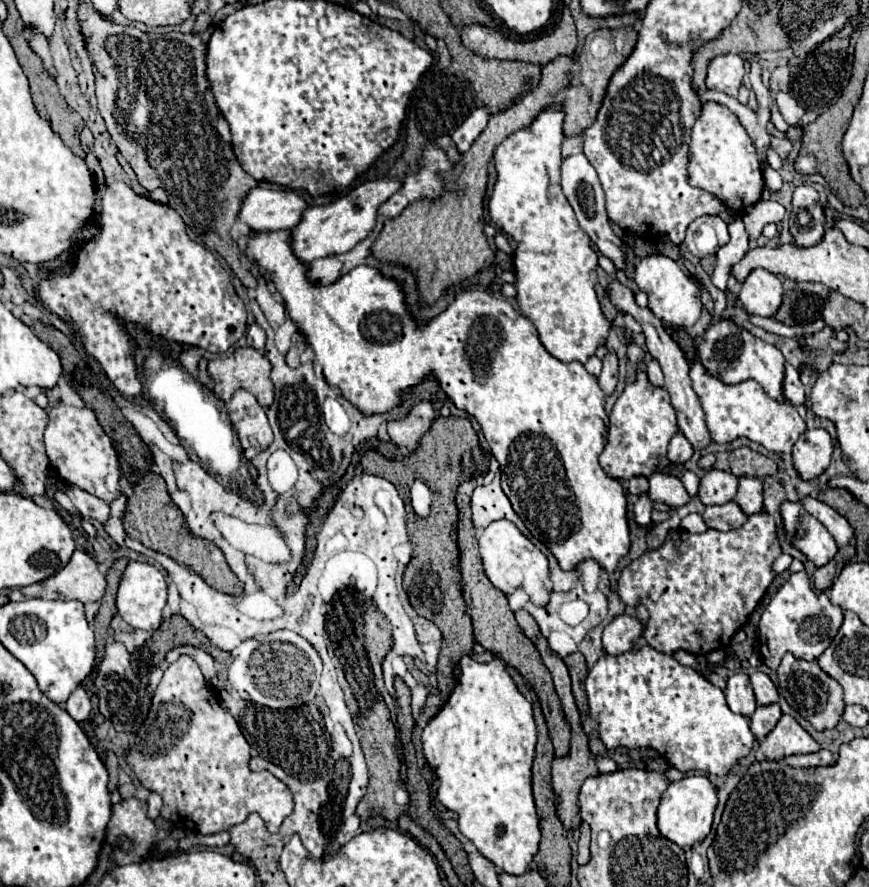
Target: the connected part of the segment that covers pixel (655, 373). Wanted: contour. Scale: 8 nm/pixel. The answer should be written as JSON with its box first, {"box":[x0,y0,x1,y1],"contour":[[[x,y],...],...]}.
{"box":[647,358,664,386],"contour":[[[652,358],[652,360],[647,365],[647,375],[649,381],[654,386],[664,385],[664,375],[658,361],[656,361],[654,358]]]}

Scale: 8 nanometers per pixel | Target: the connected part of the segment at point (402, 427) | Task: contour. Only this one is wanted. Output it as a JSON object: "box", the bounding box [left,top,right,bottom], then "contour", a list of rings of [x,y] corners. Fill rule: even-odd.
{"box":[388,399,436,451],"contour":[[[422,399],[414,403],[408,409],[406,417],[388,421],[388,433],[392,437],[392,443],[396,443],[398,447],[404,445],[408,451],[414,451],[418,447],[420,437],[430,429],[434,417],[436,417],[436,411],[430,401]]]}

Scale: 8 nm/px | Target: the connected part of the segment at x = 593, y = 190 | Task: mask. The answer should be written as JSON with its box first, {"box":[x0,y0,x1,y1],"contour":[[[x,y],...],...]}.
{"box":[562,153,624,269],"contour":[[[584,153],[578,155],[570,155],[562,161],[562,189],[564,195],[568,199],[568,203],[572,205],[578,223],[582,227],[582,231],[592,239],[592,243],[596,243],[596,247],[600,249],[602,255],[610,257],[616,265],[616,269],[624,269],[624,251],[622,251],[622,241],[612,233],[606,209],[604,209],[604,191],[602,185],[598,181],[598,175],[594,171],[594,167],[588,163],[588,159],[584,157]]]}

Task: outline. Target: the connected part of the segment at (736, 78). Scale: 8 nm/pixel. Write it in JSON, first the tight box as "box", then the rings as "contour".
{"box":[706,53,744,97],"contour":[[[734,53],[718,55],[708,65],[706,85],[710,89],[736,97],[742,85],[742,79],[744,79],[744,61],[740,55],[734,55]]]}

